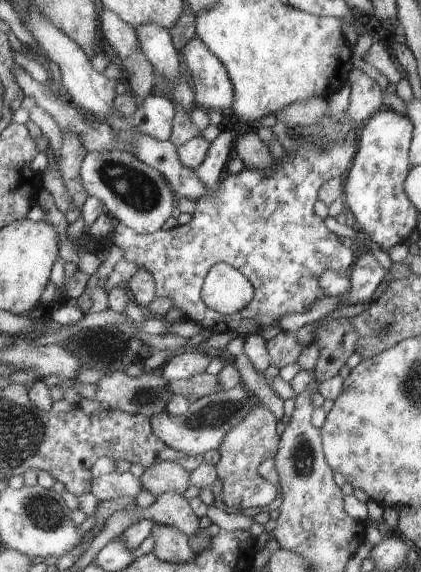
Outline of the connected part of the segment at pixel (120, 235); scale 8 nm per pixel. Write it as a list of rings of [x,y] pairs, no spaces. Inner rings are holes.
[[[339,127],[335,132],[328,132],[325,135],[326,144],[322,147],[323,149],[311,144],[310,138],[308,137],[309,131],[297,133],[297,137],[294,140],[294,146],[296,147],[296,153],[293,156],[286,156],[283,163],[277,163],[274,161],[273,167],[271,170],[267,172],[258,172],[257,170],[247,170],[243,169],[237,175],[227,174],[223,180],[223,183],[219,184],[219,187],[212,191],[209,196],[205,198],[201,198],[196,201],[196,210],[192,214],[191,221],[189,223],[174,227],[171,230],[159,230],[152,234],[139,234],[136,231],[133,231],[130,227],[123,225],[121,222],[115,222],[112,241],[117,242],[121,245],[124,251],[124,259],[128,262],[136,263],[137,266],[141,268],[145,268],[152,276],[156,285],[155,295],[157,298],[169,298],[172,301],[172,307],[177,307],[177,309],[181,309],[183,311],[184,319],[189,322],[196,323],[201,329],[208,329],[211,333],[235,333],[238,331],[239,326],[242,321],[245,319],[250,319],[255,322],[256,330],[253,334],[260,335],[260,332],[267,325],[271,325],[273,321],[279,320],[281,316],[286,313],[305,313],[308,309],[311,309],[311,305],[319,299],[323,299],[324,289],[320,286],[320,278],[323,273],[327,270],[331,270],[337,273],[347,273],[349,271],[349,267],[353,266],[353,259],[355,259],[355,255],[345,247],[345,245],[341,245],[339,243],[339,237],[337,235],[333,235],[331,231],[327,231],[327,227],[325,227],[325,223],[323,223],[323,219],[319,219],[317,215],[315,215],[315,211],[313,211],[313,203],[317,201],[317,197],[319,197],[321,187],[330,181],[331,178],[341,178],[343,177],[343,173],[351,167],[351,159],[354,159],[353,153],[358,151],[357,135],[355,134],[355,139],[352,143],[349,143],[350,131],[342,132]],[[225,262],[231,264],[235,269],[238,269],[243,273],[245,277],[251,282],[251,285],[254,287],[254,298],[251,300],[251,303],[241,311],[237,313],[231,314],[230,316],[223,316],[222,312],[215,311],[211,309],[209,305],[202,298],[202,287],[205,285],[206,275],[209,273],[211,267],[217,265],[218,263]]]

